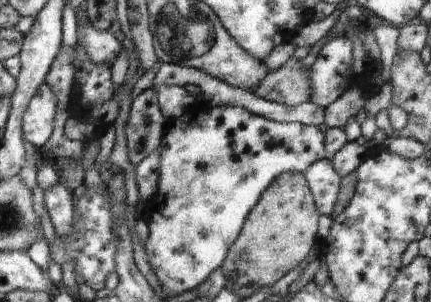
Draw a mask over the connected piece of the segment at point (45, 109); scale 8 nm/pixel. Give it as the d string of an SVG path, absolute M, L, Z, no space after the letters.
M45 82L30 101L21 129L24 139L35 145L36 149L40 149L40 145L44 145L50 139L54 129L54 115L56 95Z

